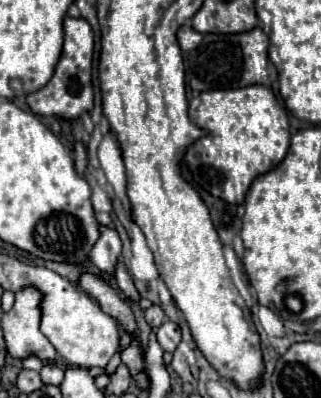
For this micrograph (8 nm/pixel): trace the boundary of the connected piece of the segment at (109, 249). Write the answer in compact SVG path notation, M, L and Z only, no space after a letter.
M99 226L99 240L93 244L89 258L93 256L93 264L107 274L115 274L115 264L121 256L121 240L113 228Z

